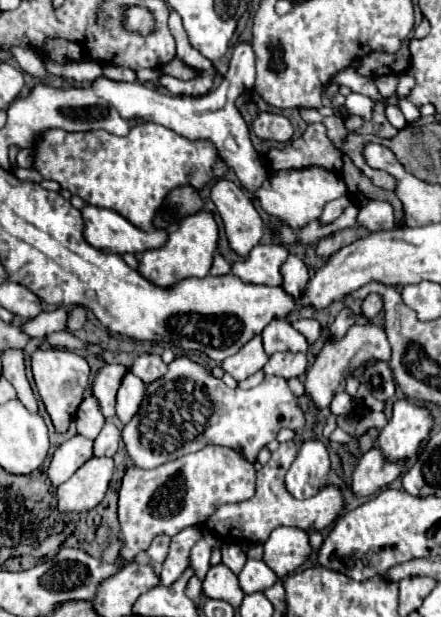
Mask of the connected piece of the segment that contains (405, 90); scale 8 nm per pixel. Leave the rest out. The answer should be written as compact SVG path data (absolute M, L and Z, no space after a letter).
M411 67L405 73L399 75L399 82L396 93L401 96L408 96L411 89L415 86L413 68Z

